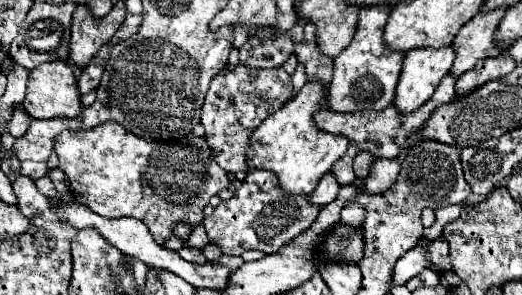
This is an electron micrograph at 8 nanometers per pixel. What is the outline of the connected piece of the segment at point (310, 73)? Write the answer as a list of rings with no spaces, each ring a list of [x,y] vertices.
[[[304,25],[304,39],[294,49],[298,63],[304,65],[308,81],[320,81],[328,85],[332,81],[332,59],[324,57],[314,41],[314,25]]]

